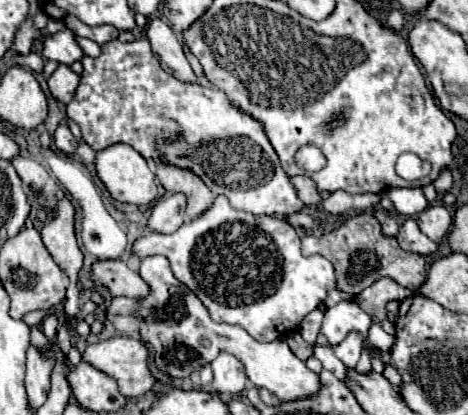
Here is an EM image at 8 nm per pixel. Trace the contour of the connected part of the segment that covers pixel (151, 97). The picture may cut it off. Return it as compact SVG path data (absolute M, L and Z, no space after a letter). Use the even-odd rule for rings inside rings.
M114 39L100 45L100 49L102 53L98 57L82 57L84 71L80 75L80 85L74 93L74 99L66 105L66 115L80 125L82 139L94 151L102 151L116 143L126 143L134 147L146 161L160 159L166 165L176 165L180 169L192 171L206 183L212 193L226 195L234 209L252 215L286 215L296 213L304 207L294 187L290 185L290 179L284 173L280 161L276 161L276 151L272 149L268 137L262 133L262 125L250 115L234 109L220 89L178 81L166 73L150 51L148 39L138 39L132 43L120 43Z

